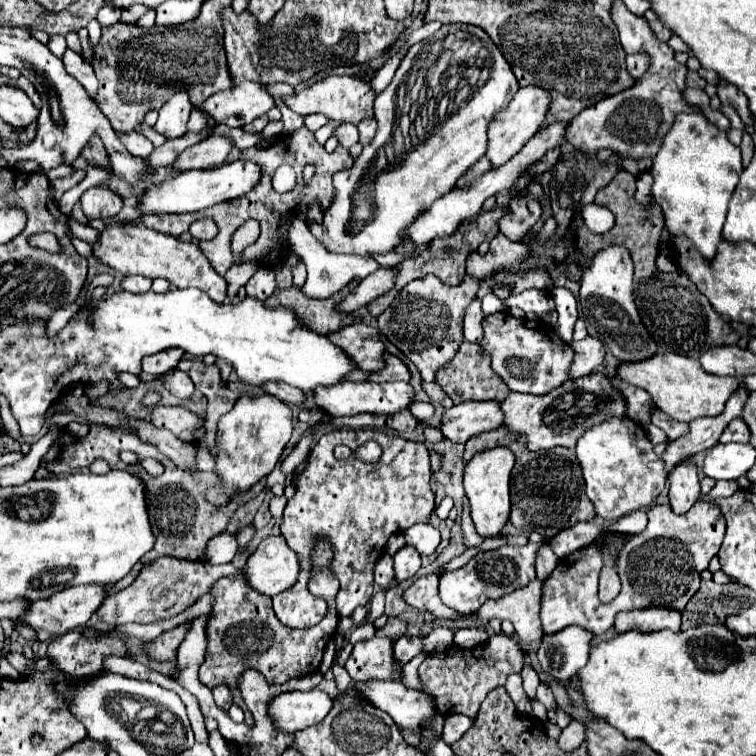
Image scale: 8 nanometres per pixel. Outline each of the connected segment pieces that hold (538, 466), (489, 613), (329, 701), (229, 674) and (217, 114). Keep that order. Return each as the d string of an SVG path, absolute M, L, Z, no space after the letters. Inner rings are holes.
M500 426L471 438L465 444L463 464L467 464L477 452L505 446L515 454L515 466L511 472L511 524L521 532L539 532L543 536L553 538L559 530L565 530L577 522L591 522L595 518L591 502L583 492L583 474L579 472L579 464L575 464L573 450L553 448L545 452L527 452L524 436L513 436L507 428Z
M531 580L525 588L513 590L511 594L501 596L497 600L487 600L477 612L477 618L481 622L489 622L491 618L511 620L515 626L515 634L523 644L535 642L543 636L543 630L539 624L541 586L543 582Z
M311 688L305 692L287 692L271 702L271 716L275 726L283 732L299 732L321 722L333 706L333 698L321 690Z
M317 536L317 544L311 552L313 572L308 588L327 600L329 610L317 626L307 630L283 626L271 608L271 598L251 590L251 586L241 576L225 576L217 580L209 590L209 594L213 596L213 610L207 618L207 656L199 666L199 680L207 688L215 688L221 682L237 686L237 678L245 670L257 670L269 684L283 684L291 678L301 678L317 672L323 650L335 634L339 622L339 614L335 612L335 594L339 592L339 580L331 570L331 560L331 542L327 540L327 536Z
M243 82L235 88L217 92L209 100L195 106L203 110L217 124L227 124L231 128L251 124L261 114L267 114L275 106L275 98L265 90L263 84Z

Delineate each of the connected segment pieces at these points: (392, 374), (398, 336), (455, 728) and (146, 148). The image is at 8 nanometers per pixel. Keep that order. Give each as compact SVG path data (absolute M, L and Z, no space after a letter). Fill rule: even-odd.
M387 352L387 354L383 354L383 362L385 362L385 368L379 372L373 372L367 380L373 380L373 382L393 382L393 380L409 382L409 370L397 356L391 356Z
M428 274L401 288L389 308L377 316L377 328L419 368L425 382L433 382L437 368L447 364L463 342L465 308L477 296L477 290L479 280L475 276L465 276L459 286L447 286L437 276Z
M451 714L445 718L445 728L443 728L443 742L447 742L449 746L455 744L469 728L471 728L473 720L469 716L463 716L463 714Z
M129 132L129 134L119 134L121 144L129 150L129 154L133 156L147 156L153 150L151 140L147 140L145 136L137 134L137 132Z

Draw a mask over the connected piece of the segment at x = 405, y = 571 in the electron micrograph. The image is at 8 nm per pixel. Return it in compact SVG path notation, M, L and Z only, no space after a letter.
M403 546L393 556L393 570L395 570L397 582L413 578L419 568L421 568L421 556L419 556L419 552L413 546Z

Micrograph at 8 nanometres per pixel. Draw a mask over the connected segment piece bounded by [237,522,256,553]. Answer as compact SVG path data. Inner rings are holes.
M253 522L240 529L237 535L237 541L239 546L238 552L244 552L246 545L253 538L255 531L256 528Z

